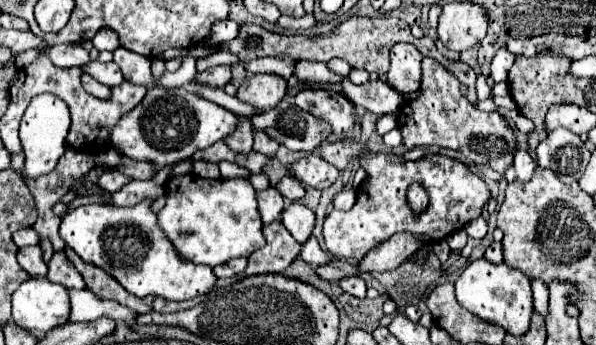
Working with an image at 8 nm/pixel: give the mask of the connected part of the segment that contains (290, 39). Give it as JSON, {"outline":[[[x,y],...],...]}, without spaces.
{"outline":[[[348,17],[346,21],[342,21],[332,35],[318,35],[318,37],[306,37],[306,35],[280,35],[280,33],[272,33],[256,23],[244,23],[238,29],[238,35],[232,41],[222,43],[220,51],[228,51],[232,55],[238,57],[238,63],[230,65],[232,67],[232,83],[238,87],[240,81],[246,79],[246,63],[252,59],[262,59],[262,57],[270,57],[270,55],[290,55],[294,61],[330,61],[334,57],[344,59],[350,63],[350,67],[358,67],[358,69],[366,69],[368,73],[386,73],[388,71],[388,53],[392,49],[392,45],[396,43],[412,43],[418,47],[418,51],[424,57],[432,57],[436,59],[440,65],[444,65],[444,69],[448,73],[452,73],[460,83],[468,85],[468,101],[474,103],[476,101],[476,91],[474,91],[474,81],[476,81],[476,73],[470,65],[462,63],[462,61],[448,61],[444,59],[434,41],[430,37],[422,37],[416,39],[410,33],[410,25],[402,19],[396,17]]]}

